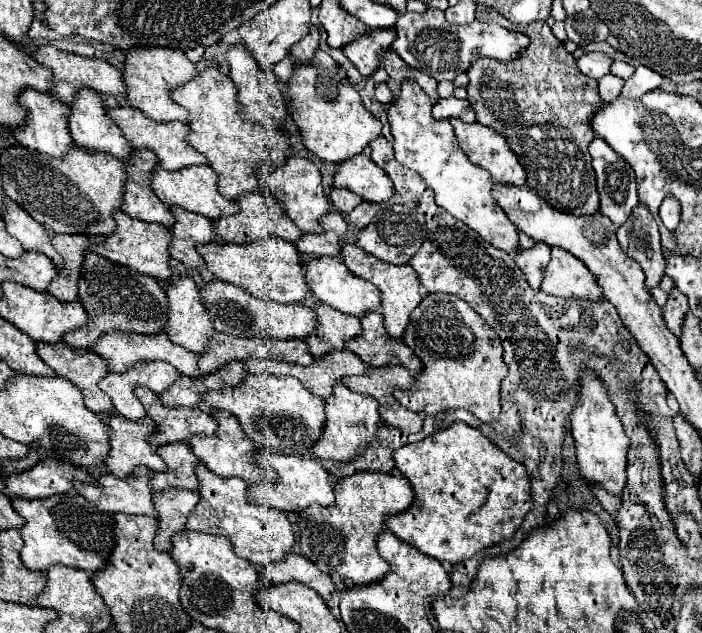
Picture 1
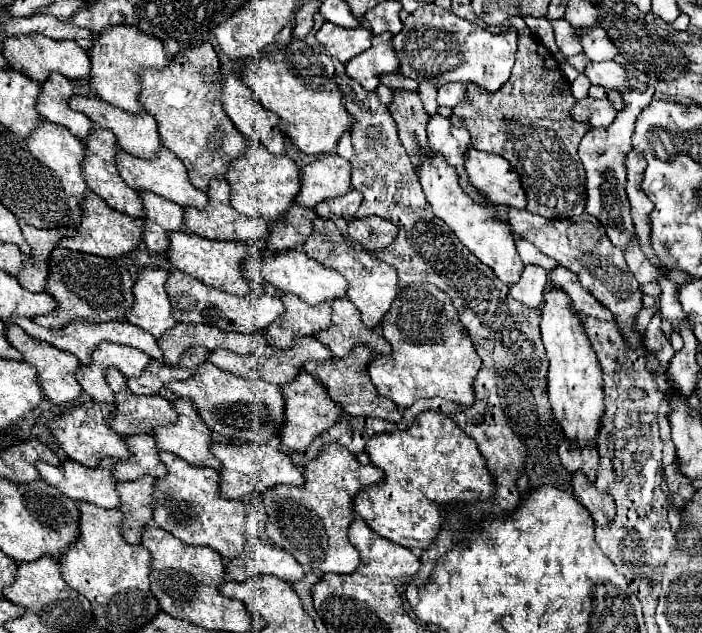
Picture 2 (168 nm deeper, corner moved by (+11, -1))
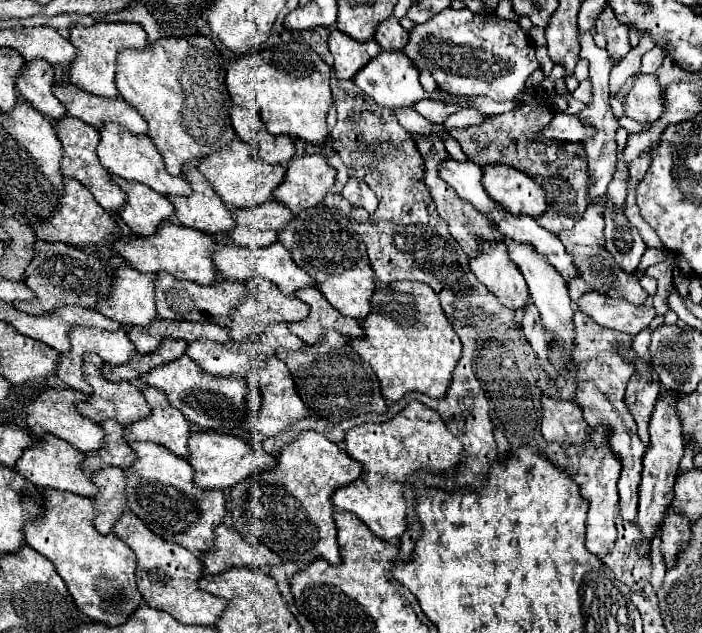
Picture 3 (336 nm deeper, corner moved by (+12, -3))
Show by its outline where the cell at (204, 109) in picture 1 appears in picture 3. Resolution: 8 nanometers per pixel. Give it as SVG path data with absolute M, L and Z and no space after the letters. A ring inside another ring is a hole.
M164 36L144 50L120 50L116 88L146 118L148 138L160 150L168 174L182 176L184 162L204 158L236 138L228 124L230 94L224 78L222 54L208 36Z

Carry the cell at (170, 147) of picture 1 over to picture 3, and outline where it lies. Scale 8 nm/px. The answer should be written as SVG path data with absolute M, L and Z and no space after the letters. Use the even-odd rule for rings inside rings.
M74 84L54 86L54 96L66 106L66 114L80 118L94 128L104 126L104 122L118 122L134 134L146 134L148 130L148 124L138 110L122 98L100 98L96 94L86 94L86 90L80 90Z

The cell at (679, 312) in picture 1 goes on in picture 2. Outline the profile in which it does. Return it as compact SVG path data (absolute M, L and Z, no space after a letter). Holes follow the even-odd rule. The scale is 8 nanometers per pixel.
M659 312L653 314L653 318L651 318L651 322L649 322L647 330L645 330L645 346L649 350L657 352L659 362L661 362L661 366L659 366L657 372L663 374L669 368L669 360L673 358L675 350L671 346L671 340L667 338L667 334L661 330L661 314Z

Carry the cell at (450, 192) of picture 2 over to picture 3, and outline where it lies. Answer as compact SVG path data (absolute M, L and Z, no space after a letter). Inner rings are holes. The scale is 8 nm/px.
M498 242L494 246L482 244L482 254L472 258L470 270L504 306L514 312L520 312L530 300L528 284L520 270L510 262L508 248Z

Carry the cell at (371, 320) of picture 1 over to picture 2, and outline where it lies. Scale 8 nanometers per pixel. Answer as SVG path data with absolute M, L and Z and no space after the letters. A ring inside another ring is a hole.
M339 298L331 306L331 326L315 338L325 344L333 356L345 358L361 344L373 348L375 354L391 356L391 344L381 336L379 328L365 328L361 322L361 312L357 312L357 306L351 300Z

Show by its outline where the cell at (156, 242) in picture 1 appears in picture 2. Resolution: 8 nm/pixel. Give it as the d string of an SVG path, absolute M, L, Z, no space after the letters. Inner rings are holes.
M89 192L89 196L85 198L83 212L85 212L85 216L77 226L81 236L65 238L59 242L59 246L69 248L69 250L77 250L77 252L85 252L85 254L95 254L101 258L121 258L121 256L129 256L133 250L137 250L139 242L143 242L143 220L119 214L117 210L109 208L93 192Z

